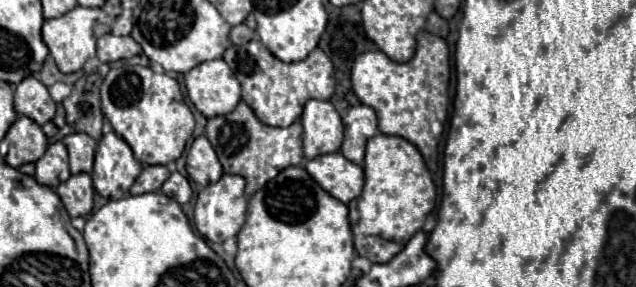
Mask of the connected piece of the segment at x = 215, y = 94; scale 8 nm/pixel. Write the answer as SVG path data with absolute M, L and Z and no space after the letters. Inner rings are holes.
M224 59L200 63L184 79L190 101L208 119L228 115L240 101L240 83Z

